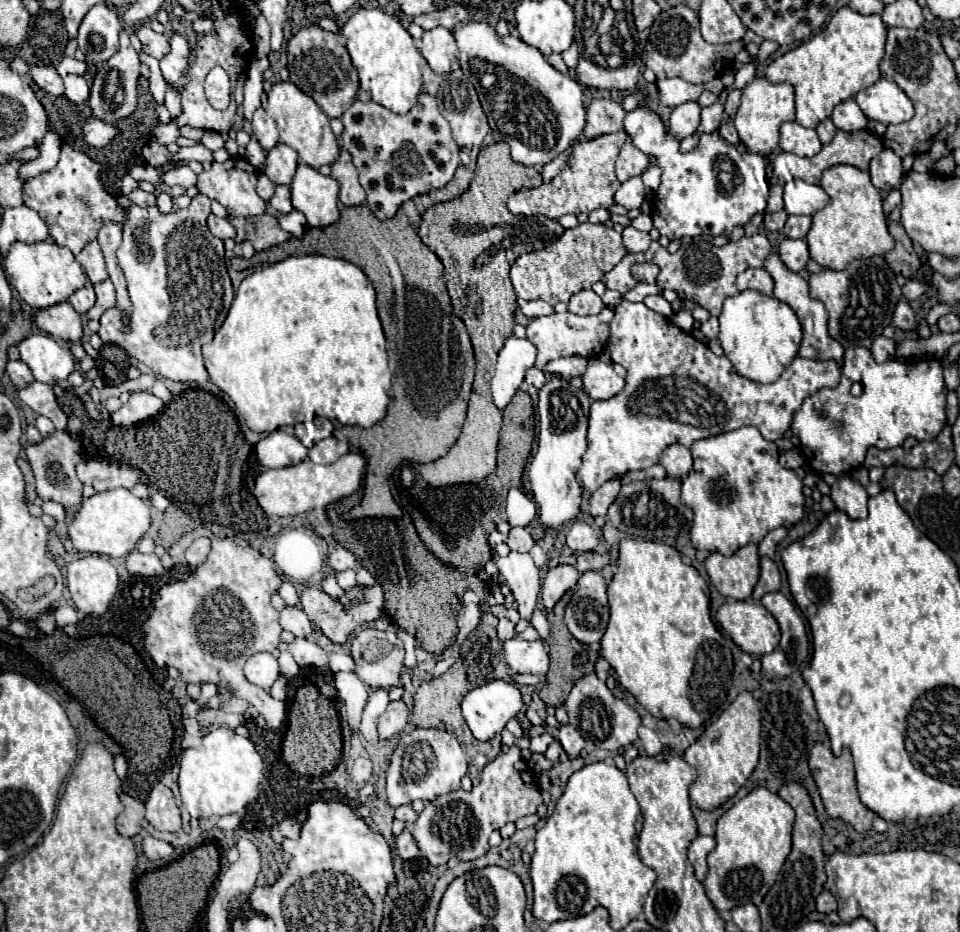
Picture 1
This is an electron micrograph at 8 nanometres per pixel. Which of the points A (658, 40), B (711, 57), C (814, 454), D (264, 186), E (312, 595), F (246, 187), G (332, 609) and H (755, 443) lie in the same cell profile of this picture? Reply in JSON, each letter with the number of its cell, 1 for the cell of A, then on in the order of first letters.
{"A":1,"B":1,"C":2,"D":3,"E":4,"F":5,"G":4,"H":6}

